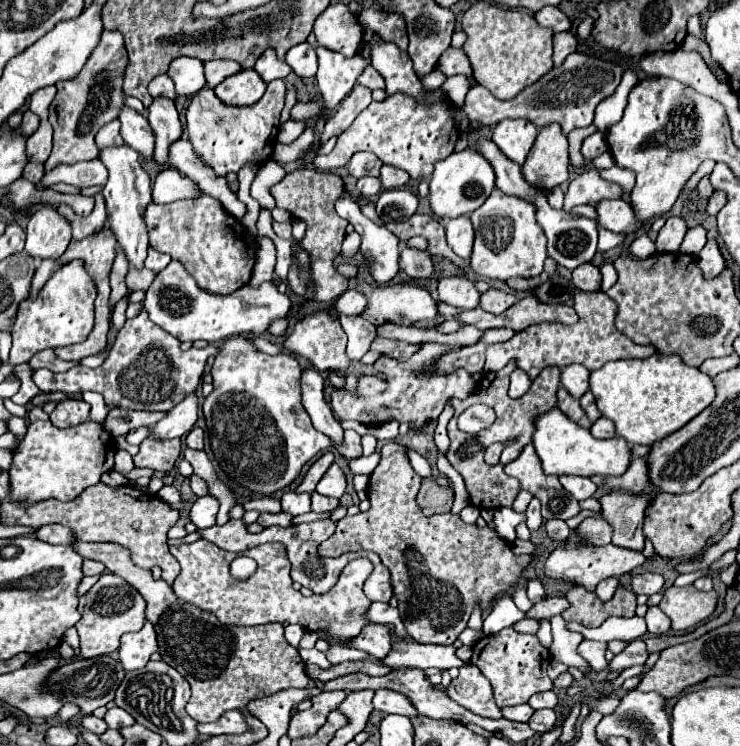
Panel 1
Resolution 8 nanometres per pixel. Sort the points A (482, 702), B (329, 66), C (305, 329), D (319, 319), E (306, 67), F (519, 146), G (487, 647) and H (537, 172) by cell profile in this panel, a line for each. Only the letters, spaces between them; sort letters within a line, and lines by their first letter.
A
B
C D
E
F
G
H

